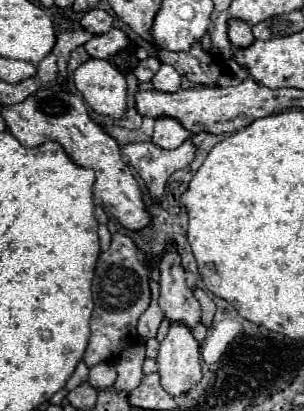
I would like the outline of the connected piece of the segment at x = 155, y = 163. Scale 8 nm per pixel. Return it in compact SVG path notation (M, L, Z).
M186 140L176 150L164 150L152 142L140 142L140 144L124 146L122 152L130 158L130 166L144 180L144 184L152 196L152 202L158 204L164 196L168 176L176 170L186 168L192 162L194 144L190 140Z

